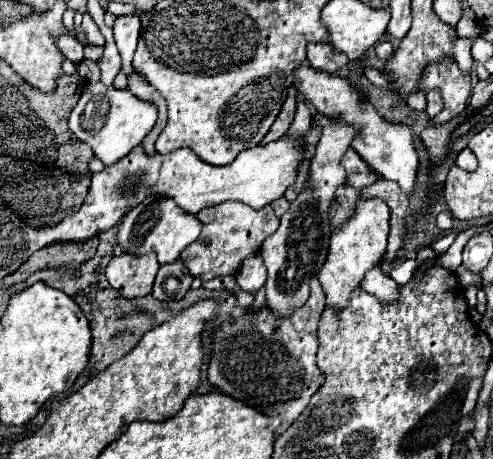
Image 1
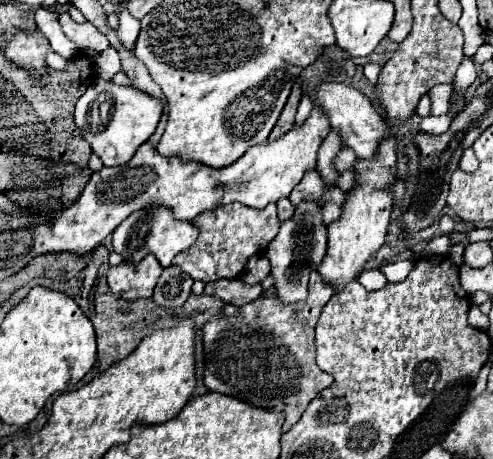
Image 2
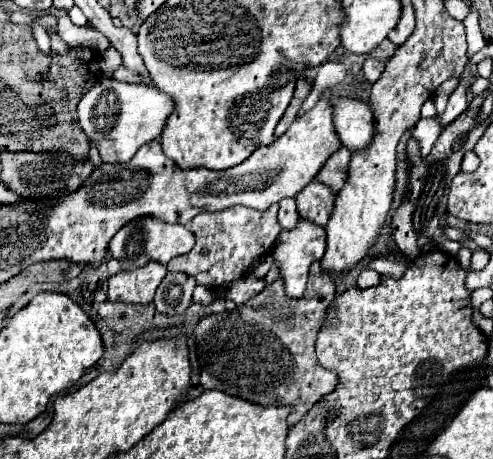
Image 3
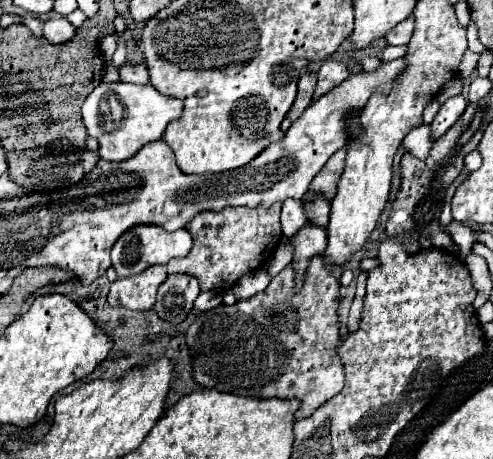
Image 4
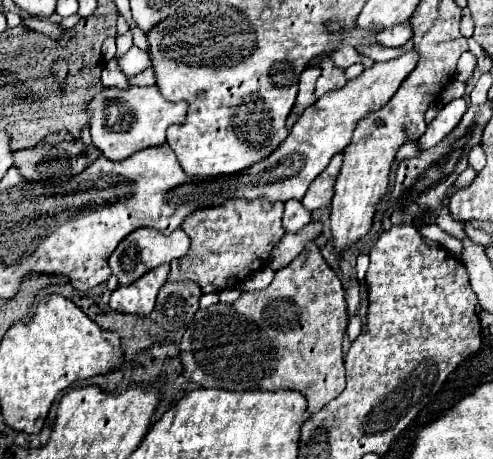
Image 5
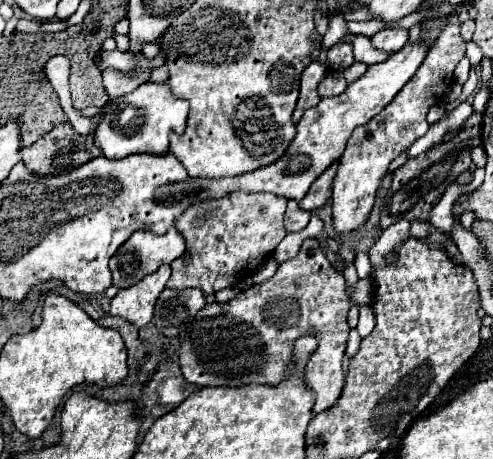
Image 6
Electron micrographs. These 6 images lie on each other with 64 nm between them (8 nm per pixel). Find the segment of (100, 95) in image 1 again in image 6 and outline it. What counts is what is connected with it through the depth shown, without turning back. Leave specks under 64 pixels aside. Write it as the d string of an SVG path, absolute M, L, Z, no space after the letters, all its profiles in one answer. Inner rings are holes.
M146 82L134 92L114 98L96 130L96 146L110 160L126 158L130 154L168 154L170 152L170 132L184 134L188 116L188 102L172 96L168 84Z

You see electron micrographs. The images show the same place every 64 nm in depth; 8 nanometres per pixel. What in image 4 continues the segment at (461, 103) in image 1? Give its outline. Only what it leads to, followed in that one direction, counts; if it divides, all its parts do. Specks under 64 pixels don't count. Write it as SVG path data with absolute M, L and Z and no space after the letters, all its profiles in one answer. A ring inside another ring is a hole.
M428 124L414 128L402 142L402 150L410 152L412 156L424 160L432 148L432 140L428 140Z

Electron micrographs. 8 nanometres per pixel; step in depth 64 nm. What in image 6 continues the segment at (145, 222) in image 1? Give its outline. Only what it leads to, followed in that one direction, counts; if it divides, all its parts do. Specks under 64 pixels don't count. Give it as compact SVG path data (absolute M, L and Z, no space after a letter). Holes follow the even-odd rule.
M172 226L166 234L158 236L152 232L136 232L132 234L122 246L120 252L116 252L116 256L112 256L110 260L110 270L112 270L112 284L116 288L128 288L138 284L138 280L142 280L144 276L156 272L162 264L170 264L172 260L180 258L184 254L184 238L176 232L176 228Z

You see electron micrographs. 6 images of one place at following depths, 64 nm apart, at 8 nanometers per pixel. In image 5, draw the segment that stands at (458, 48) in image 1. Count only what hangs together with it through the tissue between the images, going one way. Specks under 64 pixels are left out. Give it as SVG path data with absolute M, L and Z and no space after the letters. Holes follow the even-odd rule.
M464 98L452 100L450 104L446 104L440 110L440 114L428 124L426 134L418 140L418 148L420 150L428 150L434 144L438 144L444 136L448 136L458 126L458 122L462 120L462 116L464 116L466 110L468 110L468 104L466 104Z

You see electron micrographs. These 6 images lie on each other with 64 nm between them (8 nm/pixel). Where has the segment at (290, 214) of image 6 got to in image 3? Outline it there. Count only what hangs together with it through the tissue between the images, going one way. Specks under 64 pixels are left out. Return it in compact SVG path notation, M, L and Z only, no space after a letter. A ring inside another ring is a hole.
M284 198L284 200L280 202L280 214L278 214L278 220L280 220L280 224L282 224L284 230L296 228L300 216L298 216L296 200L294 200L294 198Z

